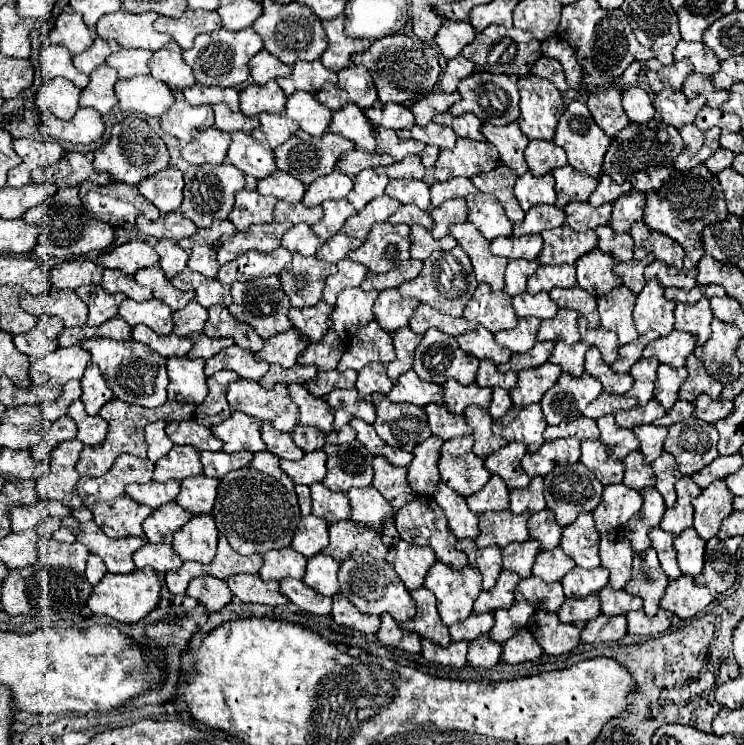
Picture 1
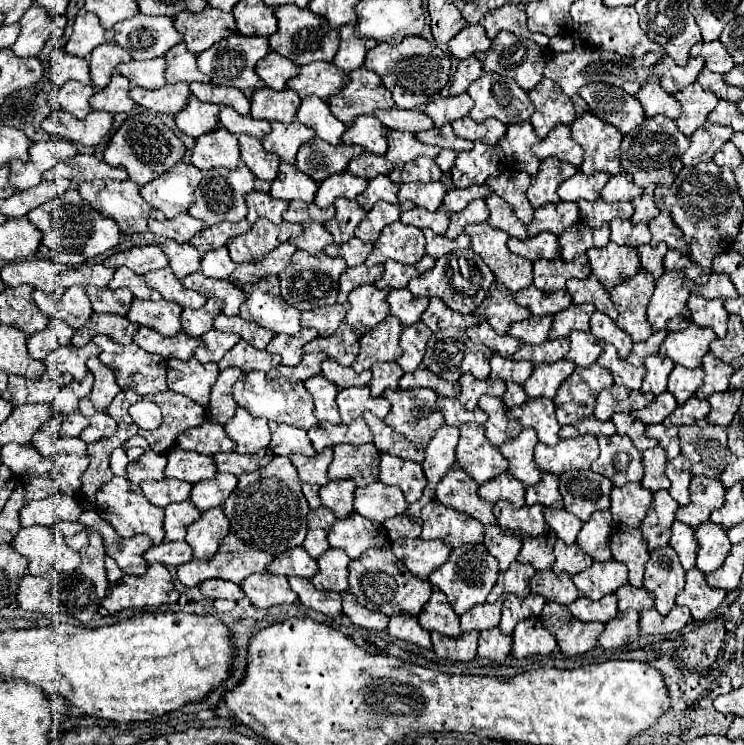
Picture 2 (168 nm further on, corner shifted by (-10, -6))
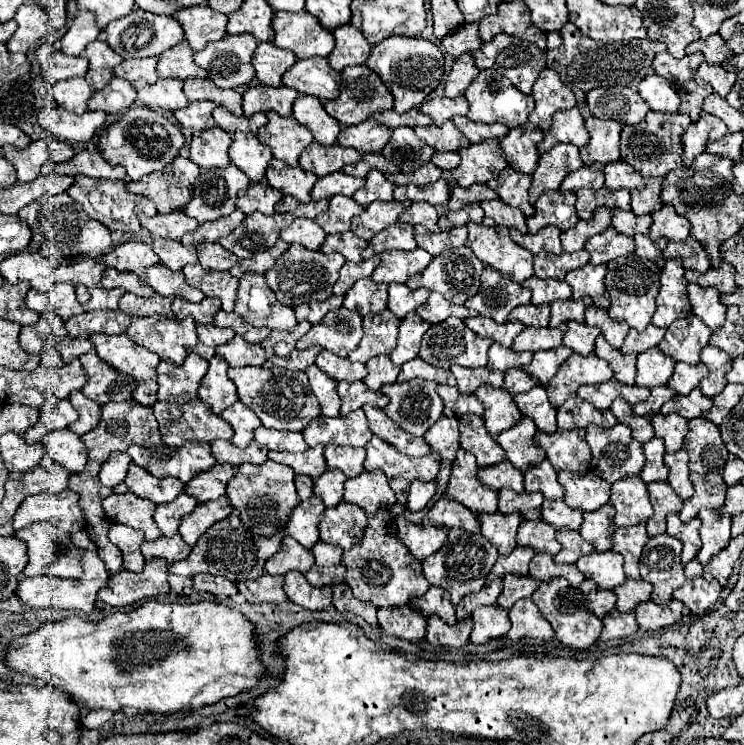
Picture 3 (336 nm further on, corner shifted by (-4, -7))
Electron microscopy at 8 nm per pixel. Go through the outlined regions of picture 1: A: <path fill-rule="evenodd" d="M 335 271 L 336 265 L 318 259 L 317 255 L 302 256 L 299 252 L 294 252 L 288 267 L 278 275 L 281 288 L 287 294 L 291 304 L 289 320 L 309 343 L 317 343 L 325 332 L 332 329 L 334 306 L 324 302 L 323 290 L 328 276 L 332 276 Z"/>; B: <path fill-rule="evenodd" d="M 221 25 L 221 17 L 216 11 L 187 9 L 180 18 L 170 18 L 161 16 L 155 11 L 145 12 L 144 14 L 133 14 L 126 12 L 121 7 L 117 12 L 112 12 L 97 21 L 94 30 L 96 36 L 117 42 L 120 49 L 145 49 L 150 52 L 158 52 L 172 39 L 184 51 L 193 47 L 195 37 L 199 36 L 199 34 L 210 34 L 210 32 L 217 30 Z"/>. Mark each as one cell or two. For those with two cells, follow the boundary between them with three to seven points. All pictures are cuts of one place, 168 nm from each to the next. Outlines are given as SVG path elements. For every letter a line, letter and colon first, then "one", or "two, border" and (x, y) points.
A: two, border (322, 299), (319, 299), (312, 305), (291, 307)
B: two, border (159, 15), (154, 20), (153, 26), (158, 31), (164, 32), (172, 38)

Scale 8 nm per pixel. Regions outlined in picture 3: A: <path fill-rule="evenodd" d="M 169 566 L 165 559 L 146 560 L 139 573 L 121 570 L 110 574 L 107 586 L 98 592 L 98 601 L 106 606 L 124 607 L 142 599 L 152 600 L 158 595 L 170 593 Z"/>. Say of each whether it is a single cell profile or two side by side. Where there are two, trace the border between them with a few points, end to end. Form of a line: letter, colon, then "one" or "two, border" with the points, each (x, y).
A: one

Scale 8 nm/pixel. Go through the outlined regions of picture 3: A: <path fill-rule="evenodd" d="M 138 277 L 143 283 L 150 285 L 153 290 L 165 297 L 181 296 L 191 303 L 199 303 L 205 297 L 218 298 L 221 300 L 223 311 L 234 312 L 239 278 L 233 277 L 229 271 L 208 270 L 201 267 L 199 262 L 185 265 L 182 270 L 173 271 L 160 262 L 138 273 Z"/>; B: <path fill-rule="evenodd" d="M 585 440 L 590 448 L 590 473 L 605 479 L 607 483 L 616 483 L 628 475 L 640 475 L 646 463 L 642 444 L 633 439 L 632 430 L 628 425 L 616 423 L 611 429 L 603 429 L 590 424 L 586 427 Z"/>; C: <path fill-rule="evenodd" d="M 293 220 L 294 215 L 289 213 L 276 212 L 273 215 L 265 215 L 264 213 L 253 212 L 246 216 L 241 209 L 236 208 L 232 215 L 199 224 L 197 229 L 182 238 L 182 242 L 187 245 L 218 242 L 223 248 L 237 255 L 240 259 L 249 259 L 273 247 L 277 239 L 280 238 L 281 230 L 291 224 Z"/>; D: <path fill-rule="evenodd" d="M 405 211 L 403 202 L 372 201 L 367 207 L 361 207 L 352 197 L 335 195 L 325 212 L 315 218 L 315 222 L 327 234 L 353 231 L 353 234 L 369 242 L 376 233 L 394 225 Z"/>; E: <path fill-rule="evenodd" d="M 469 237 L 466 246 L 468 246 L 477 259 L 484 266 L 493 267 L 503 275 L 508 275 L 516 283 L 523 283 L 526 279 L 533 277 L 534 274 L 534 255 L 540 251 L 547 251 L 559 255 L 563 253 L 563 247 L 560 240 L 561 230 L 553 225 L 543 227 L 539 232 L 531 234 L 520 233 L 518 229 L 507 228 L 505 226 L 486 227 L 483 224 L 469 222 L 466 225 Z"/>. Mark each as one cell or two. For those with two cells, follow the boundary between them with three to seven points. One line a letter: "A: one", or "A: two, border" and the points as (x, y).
A: two, border (182, 269), (184, 280), (195, 286), (205, 296)
B: one
C: two, border (245, 215), (238, 225), (218, 241)
D: two, border (363, 208), (359, 214), (351, 219), (349, 224), (350, 230)
E: two, border (510, 228), (509, 236), (533, 255)

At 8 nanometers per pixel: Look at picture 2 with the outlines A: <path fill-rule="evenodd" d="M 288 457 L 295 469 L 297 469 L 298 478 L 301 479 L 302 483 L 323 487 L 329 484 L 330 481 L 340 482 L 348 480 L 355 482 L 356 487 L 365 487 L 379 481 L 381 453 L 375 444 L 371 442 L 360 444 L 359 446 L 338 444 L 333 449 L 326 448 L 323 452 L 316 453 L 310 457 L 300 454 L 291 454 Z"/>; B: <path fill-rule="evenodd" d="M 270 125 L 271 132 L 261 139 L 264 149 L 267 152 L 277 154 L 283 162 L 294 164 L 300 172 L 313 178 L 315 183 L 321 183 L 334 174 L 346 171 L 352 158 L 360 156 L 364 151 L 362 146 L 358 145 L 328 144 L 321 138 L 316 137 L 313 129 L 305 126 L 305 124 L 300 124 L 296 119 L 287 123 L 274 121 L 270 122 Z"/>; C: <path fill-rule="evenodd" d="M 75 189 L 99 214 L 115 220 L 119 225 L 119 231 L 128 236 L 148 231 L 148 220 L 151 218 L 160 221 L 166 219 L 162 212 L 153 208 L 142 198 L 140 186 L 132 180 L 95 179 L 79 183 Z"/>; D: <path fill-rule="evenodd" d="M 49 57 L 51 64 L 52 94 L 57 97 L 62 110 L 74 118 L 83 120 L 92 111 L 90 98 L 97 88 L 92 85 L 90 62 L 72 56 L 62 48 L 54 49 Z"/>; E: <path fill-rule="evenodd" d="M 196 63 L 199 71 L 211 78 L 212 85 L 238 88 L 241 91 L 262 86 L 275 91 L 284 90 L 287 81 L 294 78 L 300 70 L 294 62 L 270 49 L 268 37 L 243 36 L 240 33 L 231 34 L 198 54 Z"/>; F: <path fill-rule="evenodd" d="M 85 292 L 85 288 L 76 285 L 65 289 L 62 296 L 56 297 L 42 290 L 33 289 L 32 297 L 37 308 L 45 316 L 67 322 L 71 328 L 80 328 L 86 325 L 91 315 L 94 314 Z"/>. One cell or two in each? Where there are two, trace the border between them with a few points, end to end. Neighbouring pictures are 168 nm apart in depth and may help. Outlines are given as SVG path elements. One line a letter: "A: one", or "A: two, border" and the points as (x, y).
A: two, border (333, 449), (332, 459), (327, 468), (327, 477), (330, 480)
B: two, border (316, 137), (306, 141), (298, 148), (294, 163)
C: one
D: two, border (91, 85), (70, 79), (54, 87)
E: two, border (271, 50), (254, 67), (255, 73), (263, 85)
F: one

